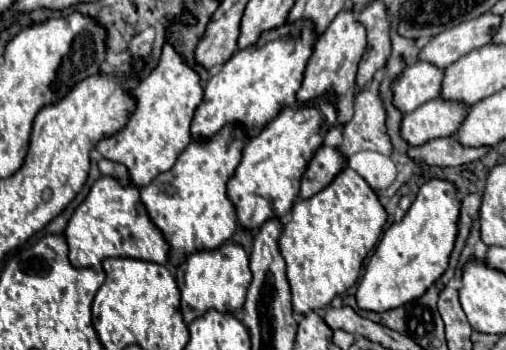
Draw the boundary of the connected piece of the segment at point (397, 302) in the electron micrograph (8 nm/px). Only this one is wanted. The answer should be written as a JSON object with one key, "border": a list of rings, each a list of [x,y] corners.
{"border":[[[426,181],[402,221],[392,223],[364,267],[356,291],[358,307],[364,311],[388,311],[424,295],[424,291],[448,269],[450,253],[458,235],[460,201],[450,181]]]}

